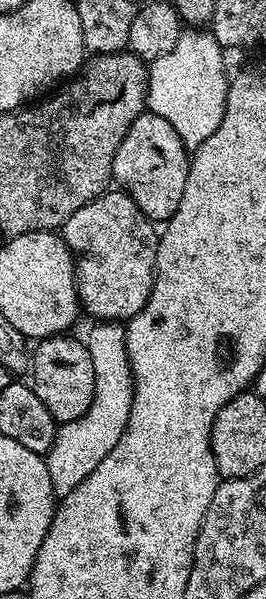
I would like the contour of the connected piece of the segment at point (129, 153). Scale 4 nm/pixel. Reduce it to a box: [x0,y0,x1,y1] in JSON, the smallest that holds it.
[113,111,190,222]

